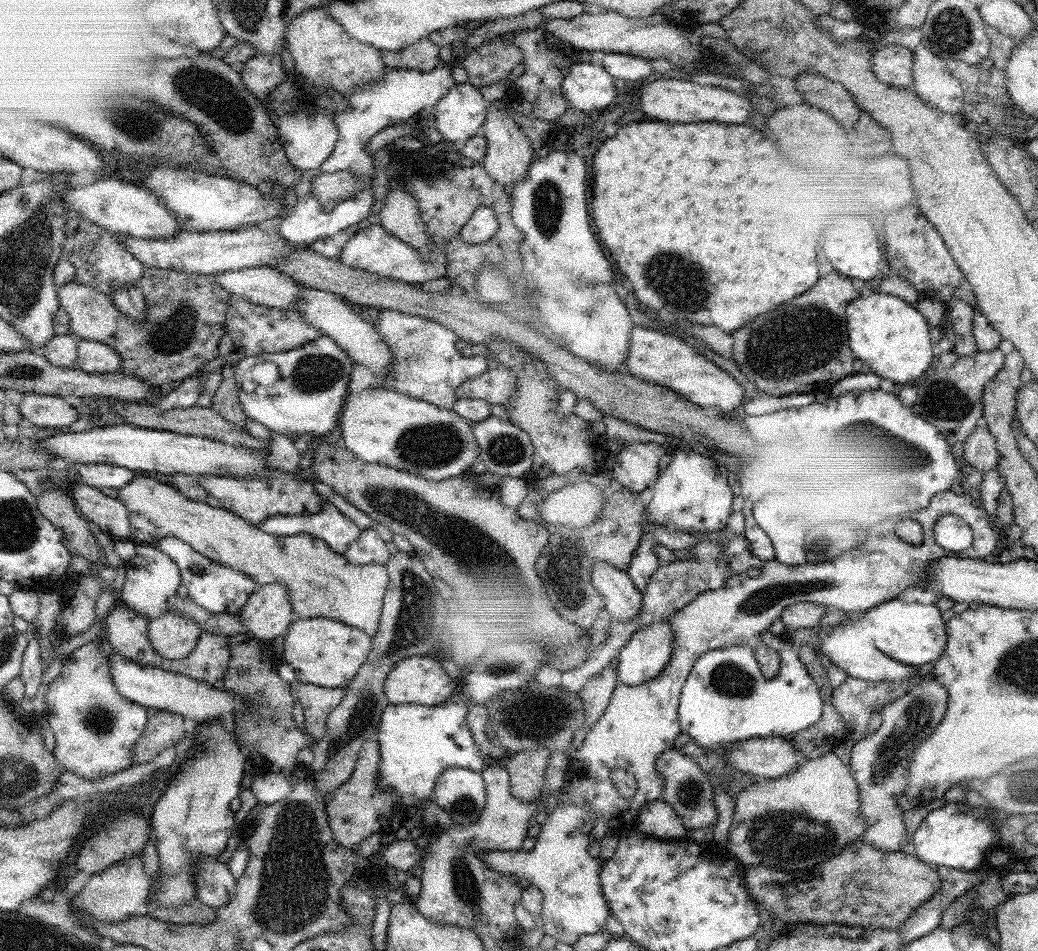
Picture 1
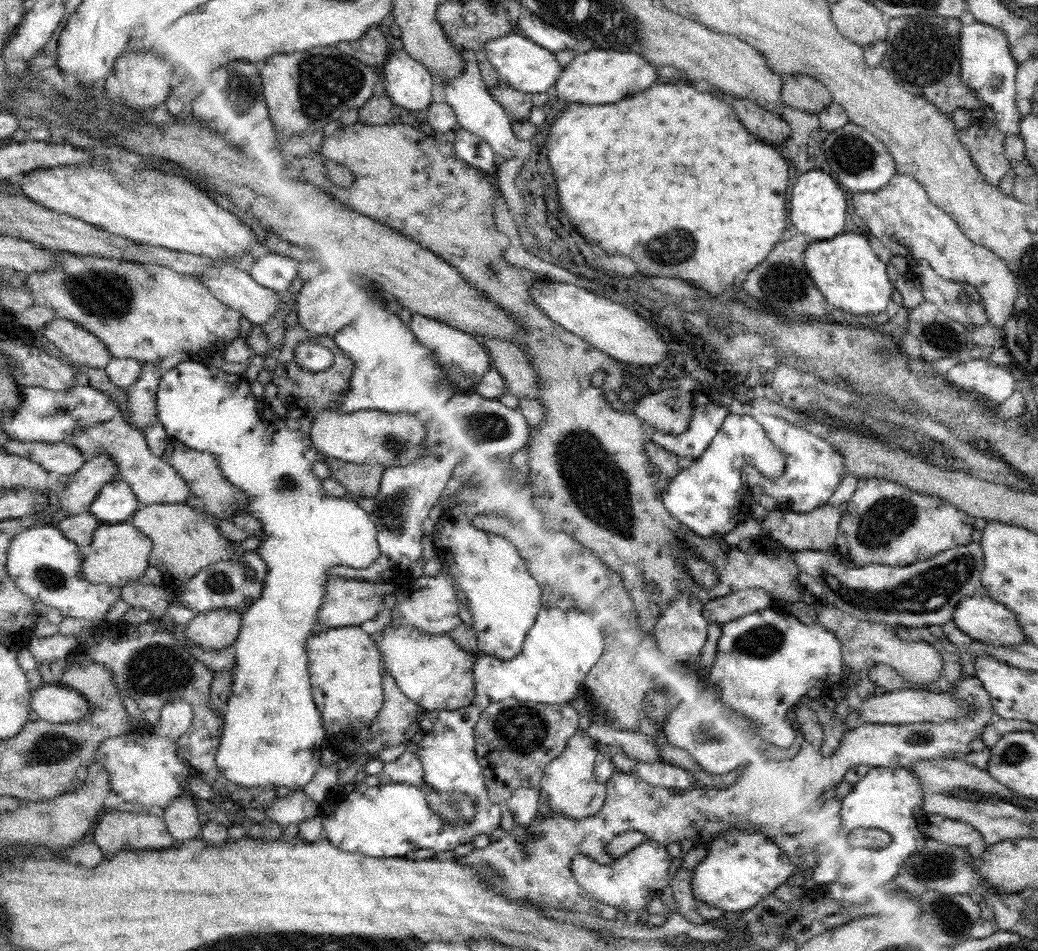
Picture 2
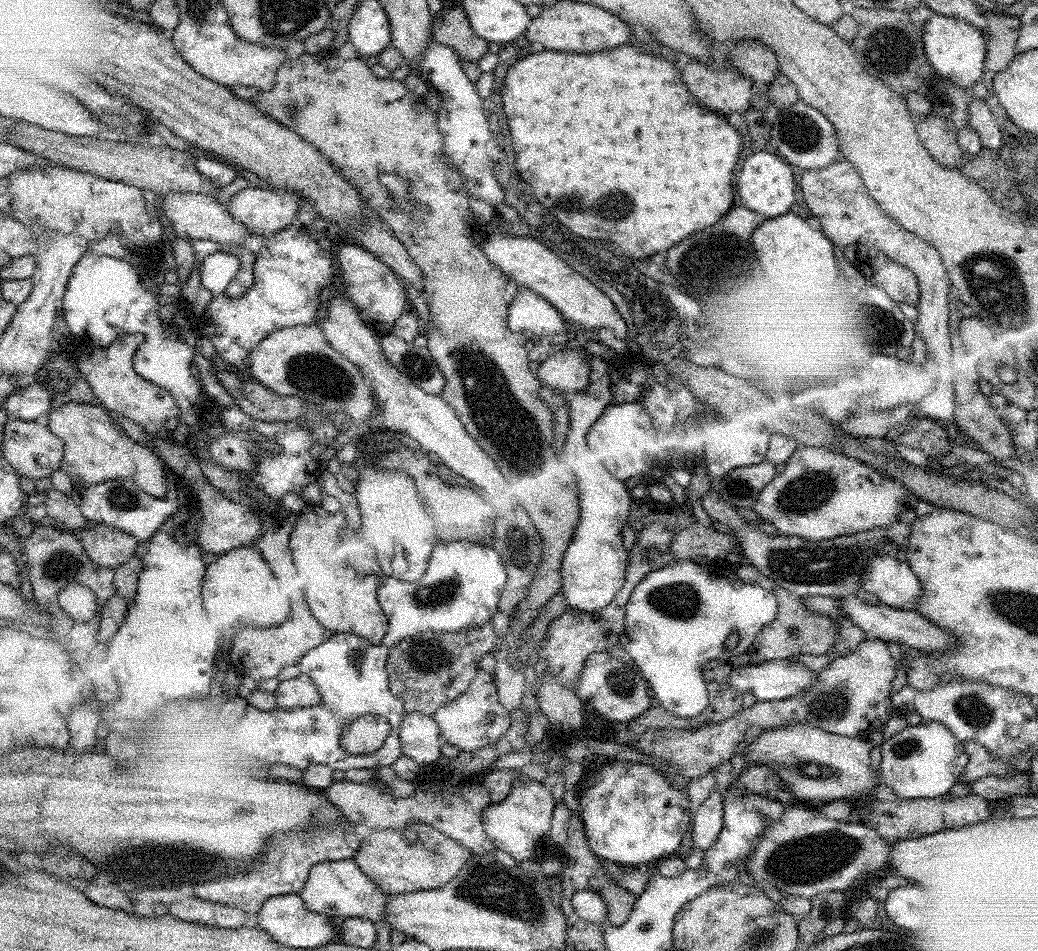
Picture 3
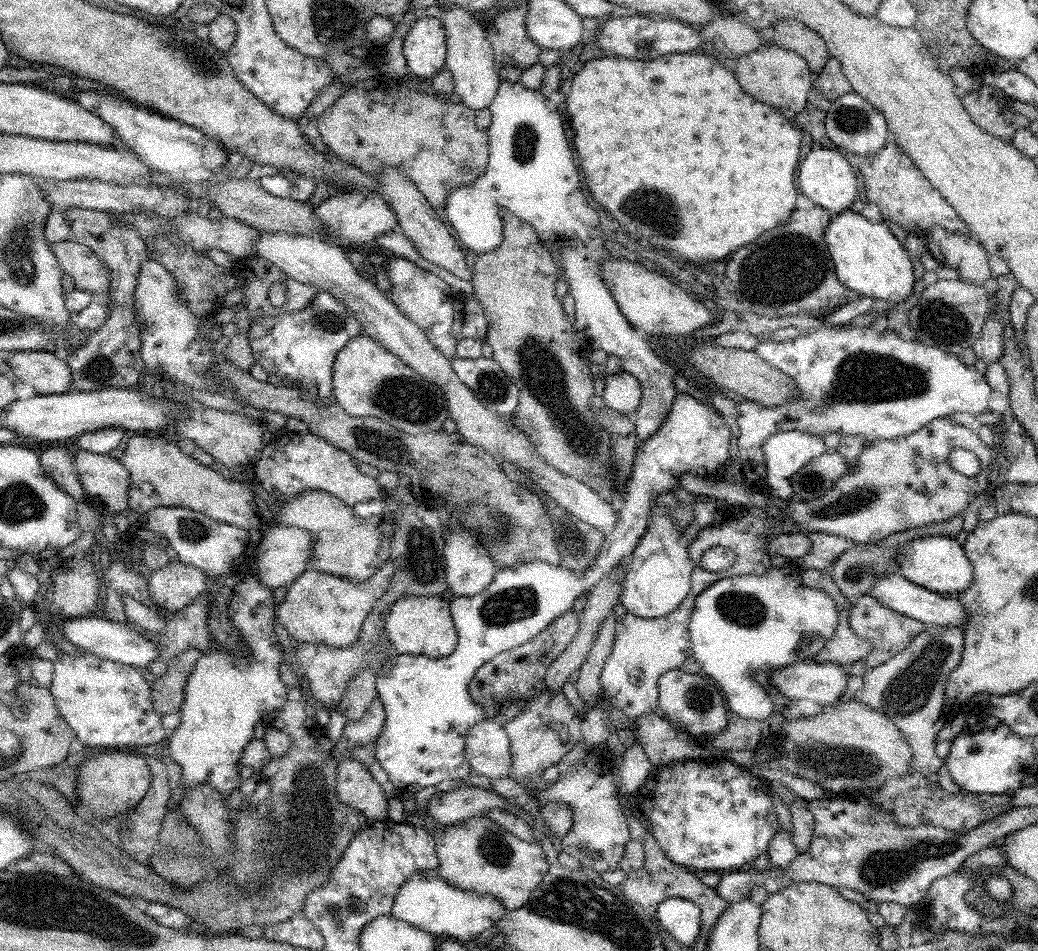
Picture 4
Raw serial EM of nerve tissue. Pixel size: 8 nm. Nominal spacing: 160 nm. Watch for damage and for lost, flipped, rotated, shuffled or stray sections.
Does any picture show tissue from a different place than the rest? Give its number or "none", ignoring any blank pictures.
none

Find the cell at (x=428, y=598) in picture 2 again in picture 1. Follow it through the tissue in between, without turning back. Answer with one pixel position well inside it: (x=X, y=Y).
(x=322, y=653)

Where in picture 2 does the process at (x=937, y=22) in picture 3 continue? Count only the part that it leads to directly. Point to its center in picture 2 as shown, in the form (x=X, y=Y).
(x=988, y=67)

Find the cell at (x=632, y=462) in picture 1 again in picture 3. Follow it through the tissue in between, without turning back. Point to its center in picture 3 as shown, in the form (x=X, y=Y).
(x=566, y=370)

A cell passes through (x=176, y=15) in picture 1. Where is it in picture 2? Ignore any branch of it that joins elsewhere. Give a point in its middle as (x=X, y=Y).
(x=140, y=81)

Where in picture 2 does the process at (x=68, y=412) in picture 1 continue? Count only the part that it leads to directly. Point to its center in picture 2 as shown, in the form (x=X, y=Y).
(x=60, y=458)

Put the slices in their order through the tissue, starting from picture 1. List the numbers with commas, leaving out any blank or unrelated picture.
1, 4, 3, 2

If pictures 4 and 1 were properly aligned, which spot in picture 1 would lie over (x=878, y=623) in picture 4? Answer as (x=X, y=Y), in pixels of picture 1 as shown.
(x=864, y=696)

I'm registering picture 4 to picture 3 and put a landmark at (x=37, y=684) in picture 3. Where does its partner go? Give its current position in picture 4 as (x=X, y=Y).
(x=120, y=713)

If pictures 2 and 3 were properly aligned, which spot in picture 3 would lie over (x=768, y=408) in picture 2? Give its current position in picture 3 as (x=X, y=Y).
(x=689, y=370)

